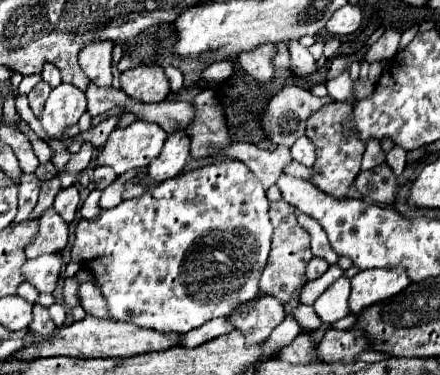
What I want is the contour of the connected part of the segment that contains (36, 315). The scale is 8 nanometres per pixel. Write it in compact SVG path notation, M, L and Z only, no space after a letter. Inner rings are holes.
M43 305L33 307L33 321L31 321L29 329L33 333L39 333L39 335L51 335L57 329L57 325L53 323L47 307L43 307Z

